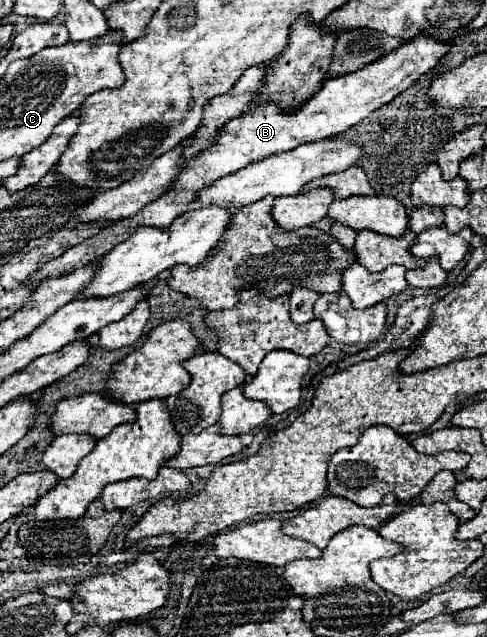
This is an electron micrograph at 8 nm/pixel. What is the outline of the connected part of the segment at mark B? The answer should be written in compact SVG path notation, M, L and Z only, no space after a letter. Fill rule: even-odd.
M417 35L407 45L401 45L397 51L373 61L371 65L365 65L363 69L325 81L321 91L295 113L281 113L275 103L267 103L251 109L245 117L241 115L229 121L227 129L223 129L223 133L219 133L219 137L215 137L215 141L203 153L195 155L195 165L179 173L179 181L175 181L175 189L171 189L171 193L163 193L159 201L151 201L137 215L111 223L103 227L97 235L67 249L61 257L49 261L47 265L43 265L43 269L31 273L27 283L39 283L47 277L61 277L83 265L99 261L111 247L123 243L137 227L169 227L181 213L187 211L187 205L195 201L199 189L209 187L217 179L243 169L243 165L249 165L251 161L261 161L261 157L291 151L297 145L321 141L347 131L349 127L365 119L373 111L373 107L387 105L393 97L403 93L413 81L431 71L447 51L449 43L441 43L429 35Z

